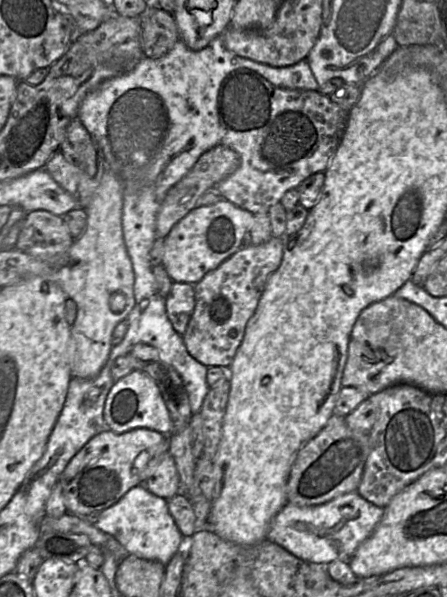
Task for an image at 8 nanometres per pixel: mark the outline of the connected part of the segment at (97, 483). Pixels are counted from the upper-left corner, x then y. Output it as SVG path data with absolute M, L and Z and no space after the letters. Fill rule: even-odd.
M135 428L124 433L110 429L92 437L72 458L60 477L65 505L69 513L85 517L100 513L117 503L132 487L145 483L160 462L160 455L170 449L170 439L159 431L149 428Z

